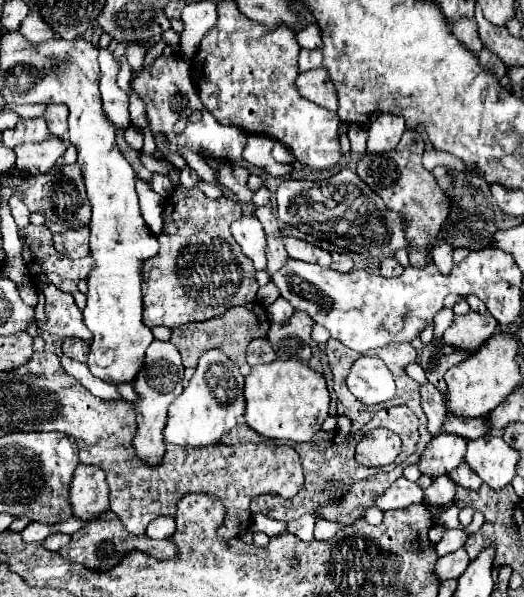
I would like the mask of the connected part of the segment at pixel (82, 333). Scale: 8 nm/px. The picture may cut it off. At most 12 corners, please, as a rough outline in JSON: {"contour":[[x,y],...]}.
{"contour":[[39,288],[37,326],[91,344],[71,294]]}

